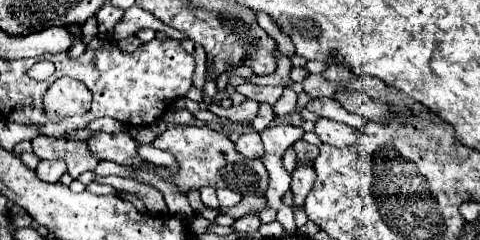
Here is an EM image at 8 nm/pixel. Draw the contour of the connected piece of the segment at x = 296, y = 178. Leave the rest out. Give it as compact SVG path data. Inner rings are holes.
M296 165L296 171L292 173L292 187L290 187L290 191L294 195L294 205L292 205L294 211L304 207L304 199L306 199L308 191L312 189L314 181L316 181L316 171L312 167L308 167L308 165L298 167Z

